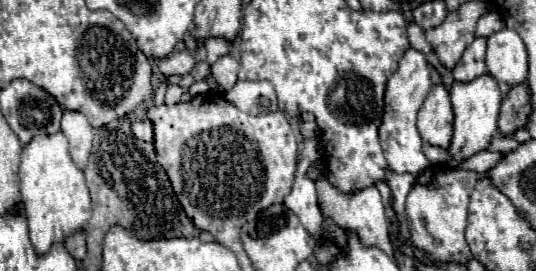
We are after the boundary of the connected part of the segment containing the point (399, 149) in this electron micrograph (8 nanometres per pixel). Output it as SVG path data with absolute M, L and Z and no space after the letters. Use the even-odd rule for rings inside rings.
M408 49L398 65L398 71L388 81L386 99L384 99L386 101L384 119L380 125L380 139L384 143L386 161L394 173L410 173L416 177L420 175L420 171L426 171L430 167L430 161L422 151L422 139L416 129L416 113L424 103L430 87L432 81L430 81L430 65L426 55L416 49Z

